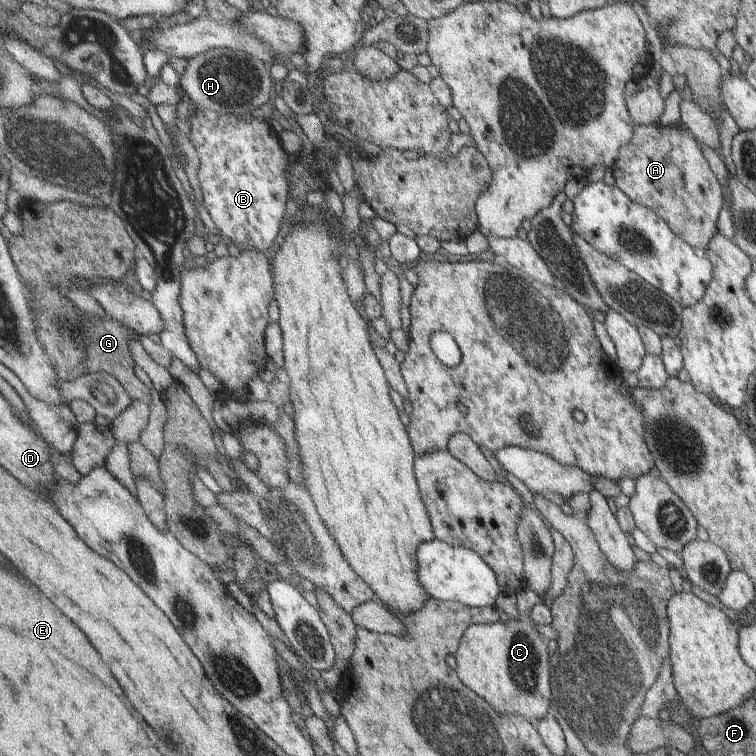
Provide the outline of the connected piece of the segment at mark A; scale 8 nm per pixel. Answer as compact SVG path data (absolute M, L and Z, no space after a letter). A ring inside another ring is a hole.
M678 124L673 127L635 127L633 137L629 143L623 145L614 164L611 166L615 186L622 190L631 202L638 203L654 211L662 218L671 230L677 222L683 222L683 234L681 238L687 244L707 250L709 242L715 236L715 222L721 208L721 188L713 172L709 170L703 154L699 152L697 140L687 128L683 129Z

